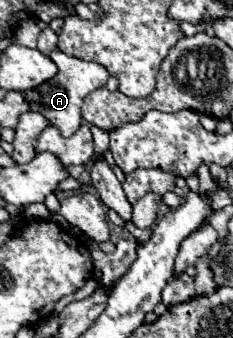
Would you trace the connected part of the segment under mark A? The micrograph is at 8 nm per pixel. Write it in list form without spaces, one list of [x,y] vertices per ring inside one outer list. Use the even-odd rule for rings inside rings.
[[[54,50],[50,54],[50,58],[56,60],[58,74],[52,80],[40,84],[38,88],[32,88],[32,90],[24,92],[24,98],[28,100],[32,112],[42,114],[48,120],[48,124],[56,126],[60,130],[60,134],[68,138],[82,124],[80,106],[82,106],[84,96],[88,96],[96,88],[106,86],[106,80],[108,80],[110,74],[108,74],[108,70],[104,66],[100,66],[96,62],[86,62],[86,60],[80,60],[80,58],[74,58],[74,56],[66,56],[64,52],[58,52],[58,50]]]

